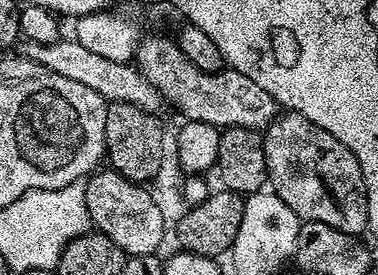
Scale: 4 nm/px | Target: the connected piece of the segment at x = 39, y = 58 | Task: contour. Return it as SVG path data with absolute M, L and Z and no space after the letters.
M66 37L66 39L59 38L52 44L40 44L37 41L31 41L31 43L23 42L21 44L21 54L25 58L30 59L34 63L39 63L40 66L45 67L54 75L60 77L68 77L74 81L80 81L82 85L88 85L88 89L92 89L96 93L100 93L102 98L110 103L131 103L137 107L142 108L143 111L149 111L151 113L157 112L158 106L163 106L164 100L161 95L158 94L158 90L151 85L141 75L141 72L135 66L132 66L129 62L117 63L116 61L110 61L99 54L91 53L89 49L84 49L83 45L74 40L73 37Z

